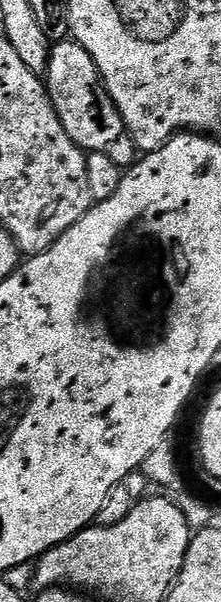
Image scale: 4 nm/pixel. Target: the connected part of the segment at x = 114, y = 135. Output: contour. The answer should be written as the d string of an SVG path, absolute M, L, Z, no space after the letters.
M73 38L55 42L50 49L44 82L68 137L72 137L77 147L87 153L105 153L124 169L134 166L140 155L138 147L124 123L124 117L120 115L120 109L116 109L104 85L92 53L88 53L84 45L75 43Z

